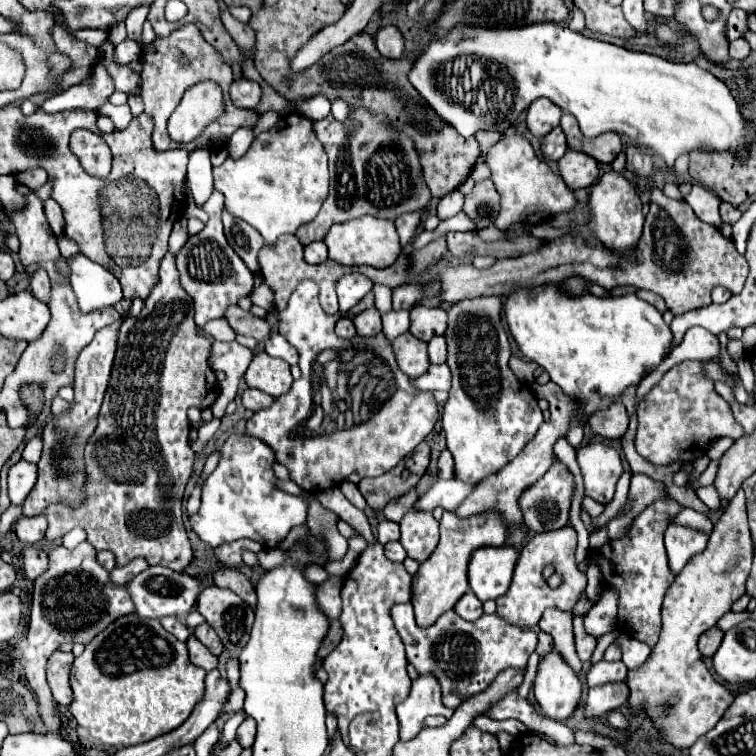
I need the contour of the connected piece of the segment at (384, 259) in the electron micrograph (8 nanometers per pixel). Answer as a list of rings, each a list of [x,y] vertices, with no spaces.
[[[372,215],[358,217],[352,221],[336,223],[328,231],[324,243],[328,245],[328,257],[332,261],[338,261],[342,265],[372,265],[372,267],[388,267],[392,265],[402,247],[400,247],[400,237],[396,233],[394,221],[388,219],[376,219]]]

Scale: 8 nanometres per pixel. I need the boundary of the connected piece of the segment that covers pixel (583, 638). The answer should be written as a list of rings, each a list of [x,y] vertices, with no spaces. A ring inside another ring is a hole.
[[[574,617],[574,635],[576,635],[576,651],[580,661],[590,661],[596,649],[596,639],[584,631],[582,617]]]

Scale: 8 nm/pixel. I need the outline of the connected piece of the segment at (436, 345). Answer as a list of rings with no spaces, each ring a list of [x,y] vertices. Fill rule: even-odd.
[[[434,337],[428,343],[428,355],[430,355],[430,363],[444,363],[446,361],[446,341],[444,341],[444,337]]]

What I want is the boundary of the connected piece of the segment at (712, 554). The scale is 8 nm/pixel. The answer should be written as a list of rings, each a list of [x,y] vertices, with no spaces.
[[[740,489],[714,525],[706,551],[696,555],[696,559],[690,559],[666,591],[662,605],[662,633],[648,663],[628,671],[626,683],[630,687],[632,711],[644,709],[654,719],[656,727],[664,729],[662,739],[676,747],[690,747],[722,719],[732,703],[732,693],[714,681],[702,663],[698,639],[732,609],[736,599],[744,595],[752,555],[754,547],[746,517],[746,497]]]

